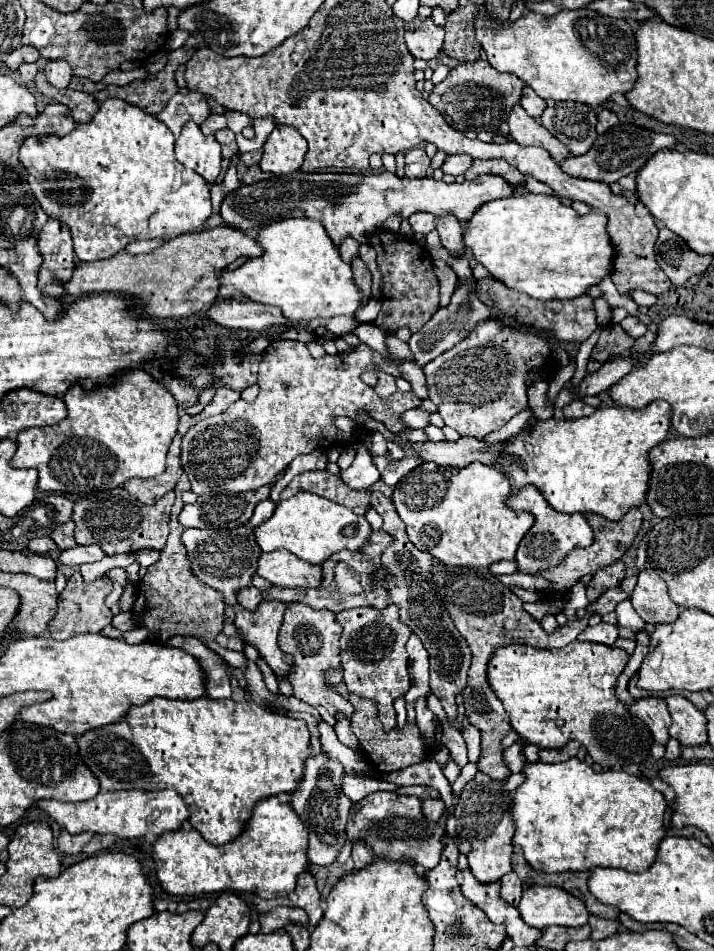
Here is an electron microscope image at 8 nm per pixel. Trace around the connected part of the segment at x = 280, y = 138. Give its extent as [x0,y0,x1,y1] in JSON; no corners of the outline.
[260,128,306,174]

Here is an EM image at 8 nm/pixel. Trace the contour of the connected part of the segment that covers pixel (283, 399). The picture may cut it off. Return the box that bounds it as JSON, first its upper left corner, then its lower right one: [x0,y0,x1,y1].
[182,342,420,494]

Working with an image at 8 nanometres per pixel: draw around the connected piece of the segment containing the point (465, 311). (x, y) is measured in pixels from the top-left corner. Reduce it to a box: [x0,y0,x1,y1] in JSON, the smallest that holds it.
[408,248,490,366]

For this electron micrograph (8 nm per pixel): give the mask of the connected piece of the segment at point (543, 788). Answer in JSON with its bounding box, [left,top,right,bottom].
[512,758,666,872]

